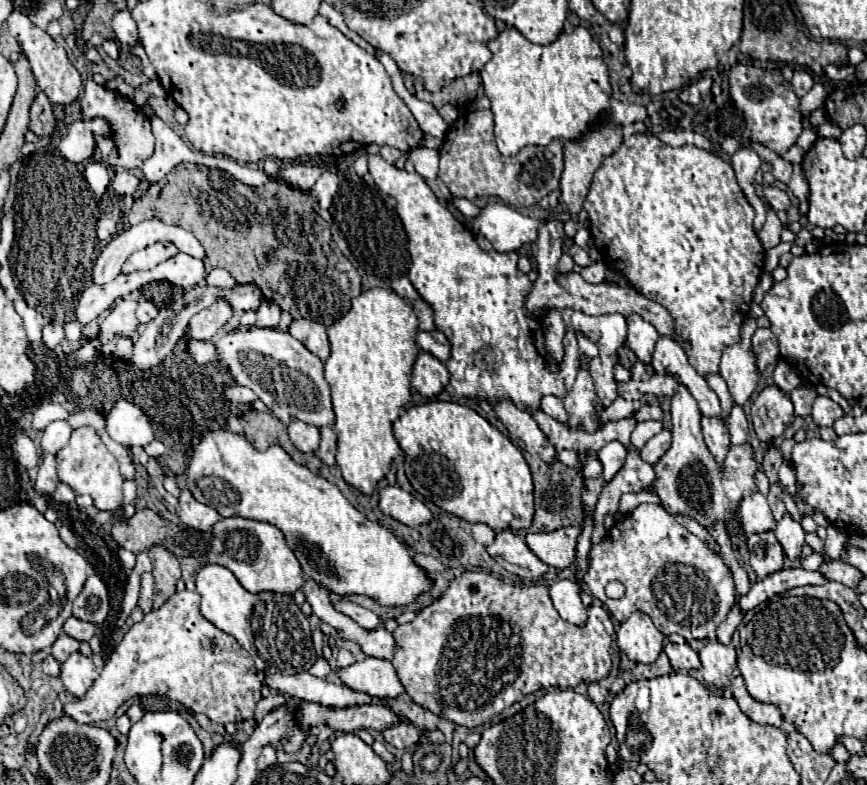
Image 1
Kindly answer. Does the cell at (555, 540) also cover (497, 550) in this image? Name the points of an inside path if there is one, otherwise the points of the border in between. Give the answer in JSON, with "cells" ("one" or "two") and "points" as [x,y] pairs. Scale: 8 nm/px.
{"cells":"two","points":[[525,539],[530,551],[540,561],[549,565],[551,570]]}

